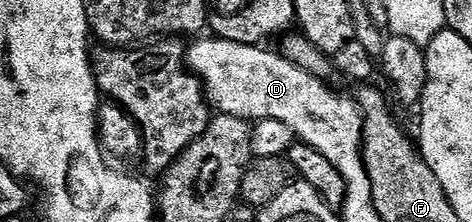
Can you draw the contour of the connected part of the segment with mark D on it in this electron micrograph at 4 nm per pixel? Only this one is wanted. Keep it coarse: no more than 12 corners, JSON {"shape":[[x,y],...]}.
{"shape":[[216,38],[187,63],[222,116],[286,123],[364,168],[356,99],[276,51]]}

